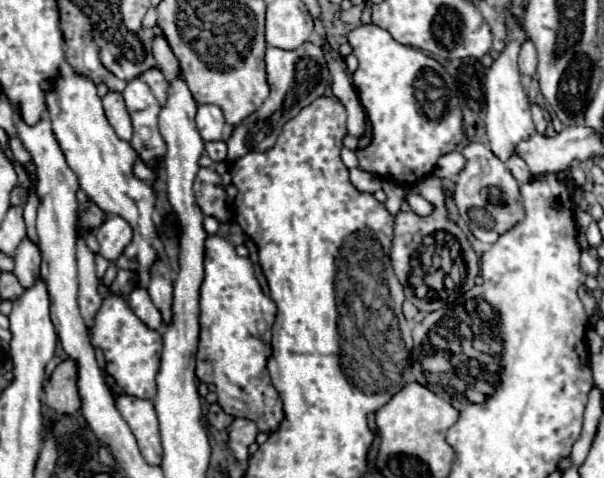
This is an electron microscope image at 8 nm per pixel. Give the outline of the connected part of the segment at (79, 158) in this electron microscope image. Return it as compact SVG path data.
M68 73L48 81L44 89L48 103L46 117L52 121L52 129L58 139L58 145L70 169L78 175L82 191L104 213L121 216L133 228L132 242L123 251L122 257L116 261L116 265L118 268L136 267L136 273L144 273L144 271L148 273L157 259L157 252L153 247L157 235L153 221L156 197L154 197L154 189L132 173L132 167L138 159L136 151L132 151L130 143L122 141L112 131L110 123L106 121L102 101L96 95L96 85L90 79L80 77L76 73Z

